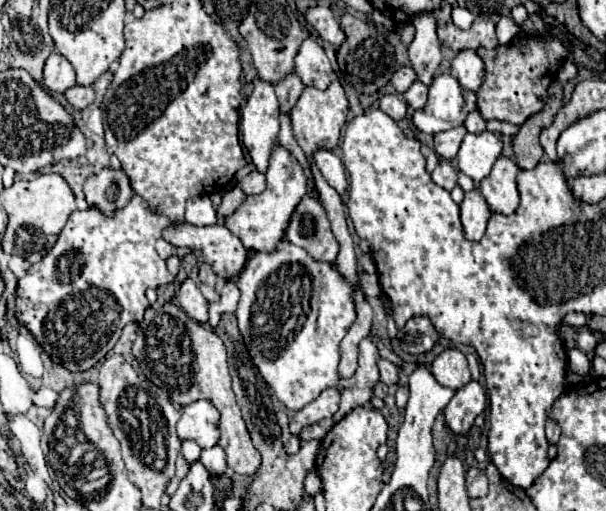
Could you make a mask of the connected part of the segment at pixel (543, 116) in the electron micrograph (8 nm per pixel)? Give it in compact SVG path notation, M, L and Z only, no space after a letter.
M554 81L548 87L548 101L544 103L544 109L528 117L528 121L524 121L524 125L520 125L520 131L514 135L514 141L512 141L514 159L520 169L532 169L540 163L544 151L538 143L538 135L544 127L552 123L560 105L562 105L562 85Z

